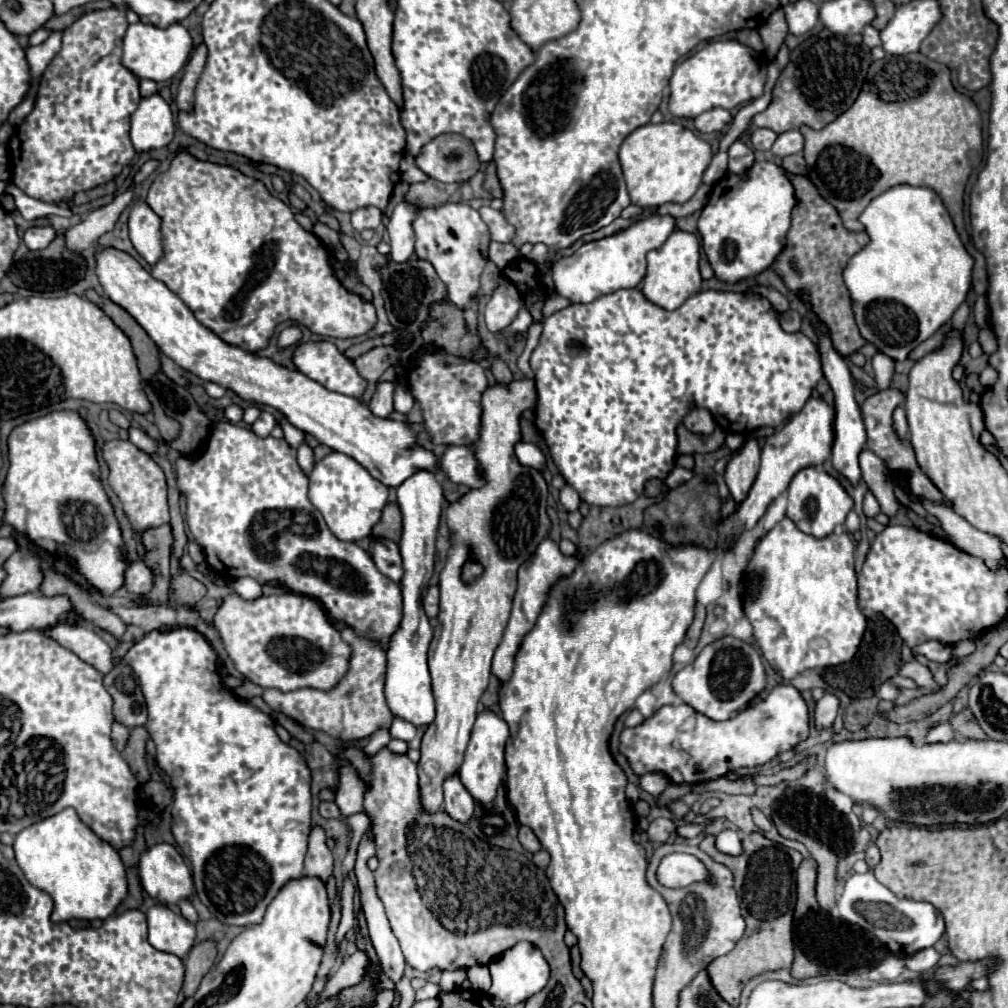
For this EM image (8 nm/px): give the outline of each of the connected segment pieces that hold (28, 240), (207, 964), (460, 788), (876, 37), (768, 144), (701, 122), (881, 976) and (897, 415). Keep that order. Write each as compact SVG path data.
M40 226L40 228L28 228L24 234L24 244L30 250L40 250L46 248L54 240L56 232L50 226Z
M200 942L196 946L192 946L192 950L188 952L186 958L186 978L184 978L184 996L190 998L196 994L202 978L206 976L206 972L214 966L214 958L216 958L216 946L214 942Z
M452 774L444 782L444 810L452 818L456 818L464 824L468 822L468 818L474 812L474 798L466 790L466 786L460 782L458 774Z
M866 26L866 28L862 30L862 40L864 40L864 44L866 44L868 48L880 46L880 34L878 34L878 30L872 28L872 26Z
M754 128L752 136L750 136L752 148L756 148L756 150L764 150L764 152L766 152L766 150L772 148L776 136L778 136L778 134L772 132L772 130L768 130L768 128Z
M712 108L702 112L700 116L694 118L694 126L698 132L708 134L708 132L722 132L724 128L728 128L728 124L732 122L732 116L728 110L724 108Z
M888 956L876 968L870 970L870 980L874 980L874 982L894 980L896 976L900 976L902 970L904 970L904 960L902 958L896 958L896 956Z
M898 406L894 412L894 428L898 432L898 436L906 438L908 436L908 422L906 422L906 410L904 406Z

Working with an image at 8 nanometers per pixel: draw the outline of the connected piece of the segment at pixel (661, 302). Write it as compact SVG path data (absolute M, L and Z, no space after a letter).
M674 230L666 244L658 250L646 254L646 276L642 280L642 294L652 304L658 304L664 310L676 310L684 300L700 290L702 276L698 270L700 260L700 244L694 234L684 230Z

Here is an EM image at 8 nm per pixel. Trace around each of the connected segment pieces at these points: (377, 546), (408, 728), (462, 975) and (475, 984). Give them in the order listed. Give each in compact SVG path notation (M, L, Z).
M372 538L374 546L372 546L372 558L376 568L388 576L390 580L394 580L396 584L400 584L402 576L404 576L404 568L402 568L402 556L400 556L400 546L388 538Z
M394 718L392 728L390 728L390 736L398 738L398 740L404 740L404 742L410 742L416 736L416 728L412 724L400 720L400 718Z
M464 970L442 972L442 978L440 978L440 982L438 982L438 986L440 986L440 992L442 992L442 994L446 994L446 992L460 990L464 980L466 980L466 972L464 972Z
M488 966L470 968L470 970L468 970L468 980L472 982L472 988L474 988L474 990L480 990L480 992L488 992L490 986L492 986L492 978L490 978Z

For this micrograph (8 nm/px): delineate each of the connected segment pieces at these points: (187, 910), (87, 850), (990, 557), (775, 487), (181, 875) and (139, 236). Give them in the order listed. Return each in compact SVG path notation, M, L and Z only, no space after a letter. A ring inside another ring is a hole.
M188 900L178 902L178 910L180 910L180 914L182 914L186 920L190 920L192 924L196 924L196 922L198 922L198 914L196 914L194 906L192 906Z
M64 808L62 812L16 834L14 854L28 882L52 896L52 920L56 922L66 922L72 918L104 920L128 894L126 868L120 854L90 830L78 818L74 808Z
M924 504L924 508L940 520L944 532L950 536L956 548L962 548L972 556L980 556L990 568L998 566L1000 558L1004 556L998 536L974 528L944 504Z
M820 396L810 398L804 404L804 408L782 426L782 430L778 430L770 438L766 438L766 442L762 446L760 472L758 472L758 478L756 478L748 498L742 504L738 504L736 512L728 520L724 520L720 524L720 532L726 532L726 536L728 536L726 542L732 540L734 528L738 524L746 524L746 528L754 528L756 522L764 516L770 502L776 500L788 488L788 484L796 472L800 472L802 468L808 468L808 466L822 466L830 458L832 442L834 442L834 418L836 418L834 406L826 404Z
M160 842L140 854L138 874L144 890L162 904L176 904L192 894L192 876L172 844Z
M144 198L136 200L130 210L130 240L134 248L146 258L148 264L156 264L162 256L162 240L160 240L160 218L146 204Z

